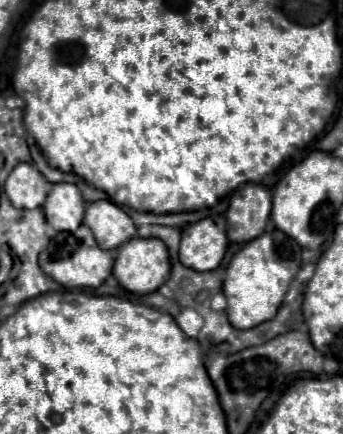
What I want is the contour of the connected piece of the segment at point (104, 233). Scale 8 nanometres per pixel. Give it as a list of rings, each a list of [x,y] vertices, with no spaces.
[[[110,200],[90,202],[86,206],[84,224],[90,226],[102,250],[114,250],[136,236],[136,226],[130,216]]]

